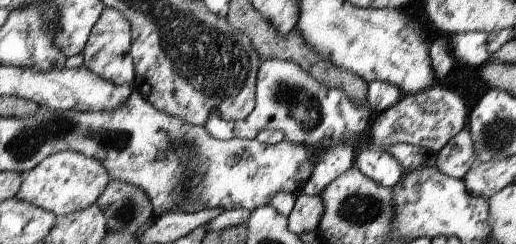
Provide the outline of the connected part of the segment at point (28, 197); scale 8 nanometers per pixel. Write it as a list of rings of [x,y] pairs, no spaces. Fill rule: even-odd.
[[[72,150],[58,151],[45,157],[36,167],[24,173],[21,191],[16,197],[54,215],[68,215],[96,204],[109,183],[108,171],[101,161]]]

